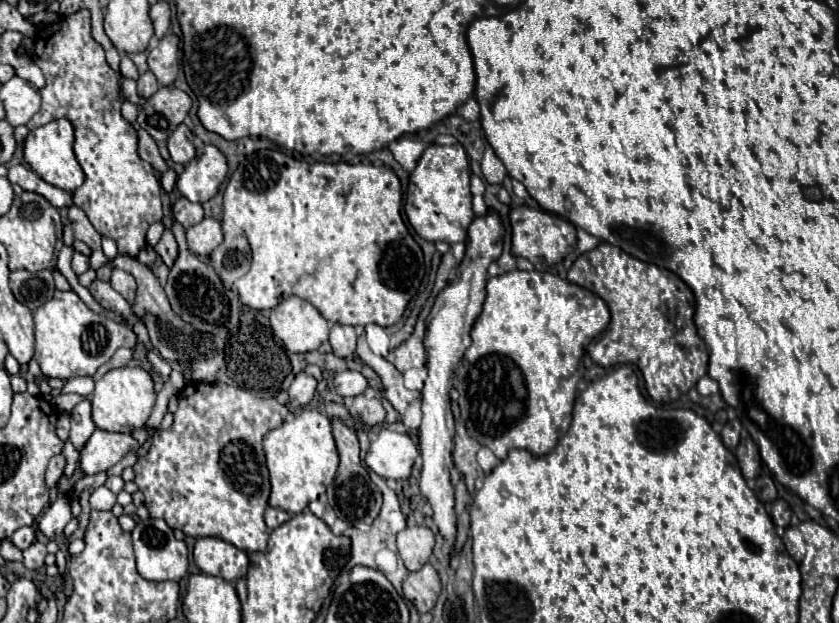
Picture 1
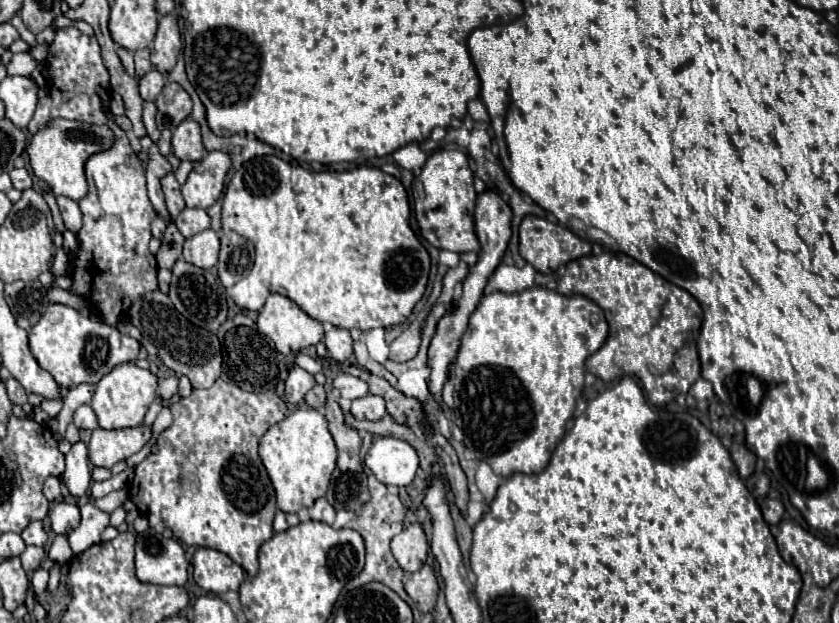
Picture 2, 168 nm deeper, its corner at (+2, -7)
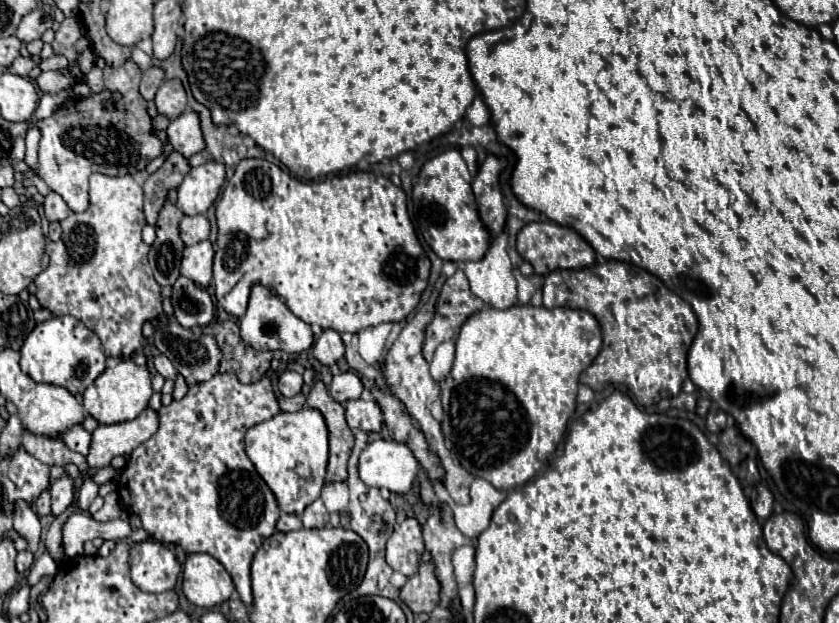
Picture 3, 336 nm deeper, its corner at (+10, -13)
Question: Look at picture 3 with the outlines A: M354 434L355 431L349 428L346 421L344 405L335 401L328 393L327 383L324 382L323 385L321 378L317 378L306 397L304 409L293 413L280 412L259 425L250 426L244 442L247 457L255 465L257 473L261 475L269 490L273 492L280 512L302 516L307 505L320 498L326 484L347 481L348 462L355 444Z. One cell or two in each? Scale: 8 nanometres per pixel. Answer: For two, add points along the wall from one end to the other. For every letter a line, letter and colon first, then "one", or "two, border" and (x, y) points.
A: two, border (306, 406), (315, 408), (320, 413), (328, 431), (328, 464), (324, 476), (326, 483)

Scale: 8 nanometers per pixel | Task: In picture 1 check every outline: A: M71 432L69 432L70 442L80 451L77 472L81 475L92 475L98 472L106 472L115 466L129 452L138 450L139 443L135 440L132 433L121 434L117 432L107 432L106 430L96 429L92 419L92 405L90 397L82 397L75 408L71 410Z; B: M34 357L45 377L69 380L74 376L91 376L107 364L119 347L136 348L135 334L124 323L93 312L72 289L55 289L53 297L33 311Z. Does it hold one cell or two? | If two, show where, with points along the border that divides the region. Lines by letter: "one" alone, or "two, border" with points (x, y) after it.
A: two, border (95, 428), (87, 439), (81, 450)
B: one

